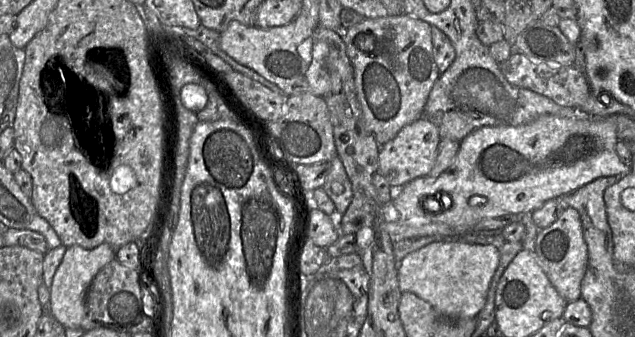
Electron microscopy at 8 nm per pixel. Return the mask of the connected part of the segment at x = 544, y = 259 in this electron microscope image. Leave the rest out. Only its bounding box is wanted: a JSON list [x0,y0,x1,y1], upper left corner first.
[533,207,588,302]

